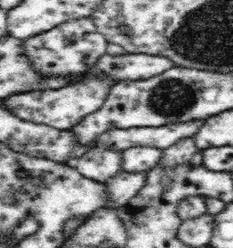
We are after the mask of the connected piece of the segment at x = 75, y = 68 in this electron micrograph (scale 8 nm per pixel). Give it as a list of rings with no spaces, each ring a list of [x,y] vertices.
[[[81,18],[73,21],[65,21],[53,29],[49,29],[45,33],[39,33],[23,40],[25,46],[26,57],[30,60],[30,65],[43,75],[43,77],[79,77],[89,73],[89,69],[93,69],[99,57],[106,52],[107,40],[104,35],[99,33],[94,21],[90,18]]]

